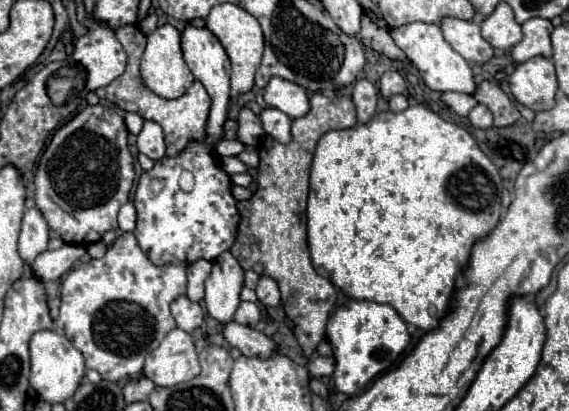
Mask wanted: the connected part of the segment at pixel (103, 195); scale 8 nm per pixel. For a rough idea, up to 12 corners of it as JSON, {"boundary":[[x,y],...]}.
{"boundary":[[86,106],[48,144],[36,206],[66,244],[118,228],[124,120]]}

